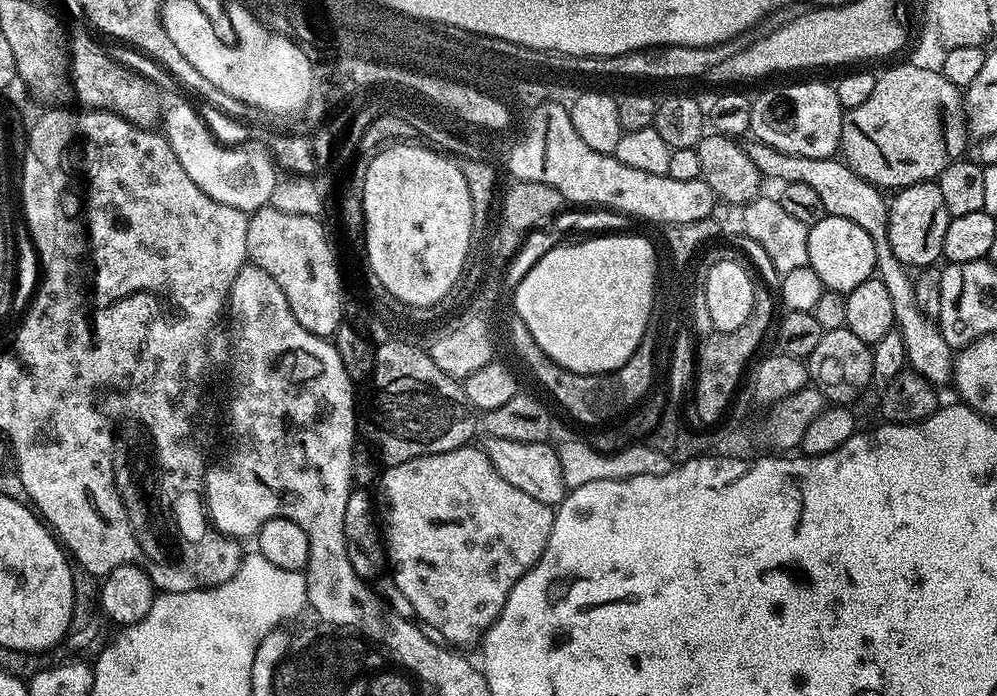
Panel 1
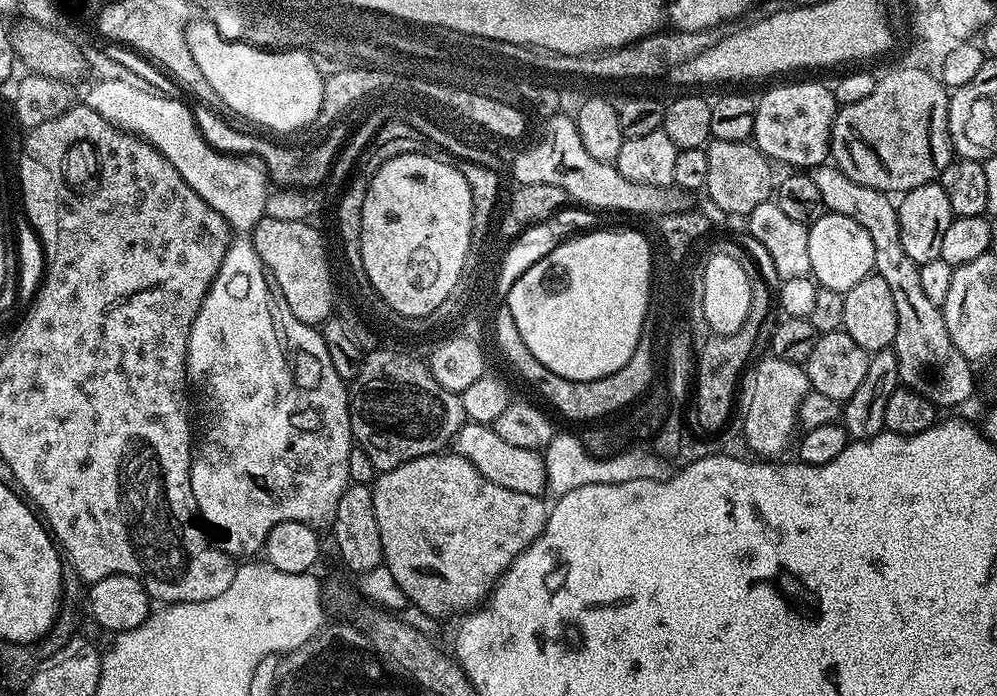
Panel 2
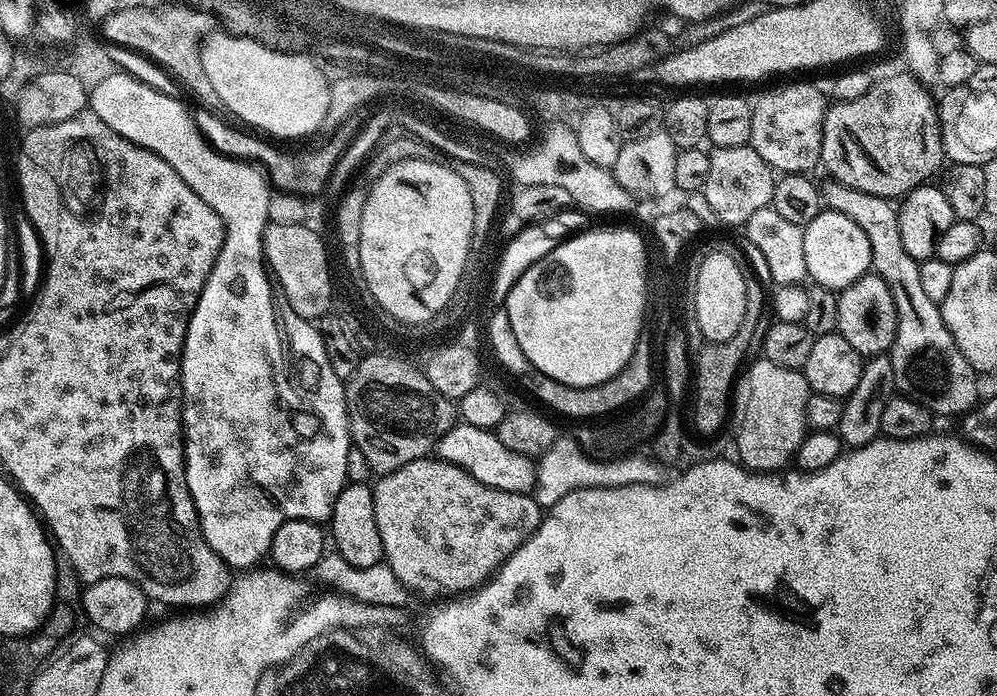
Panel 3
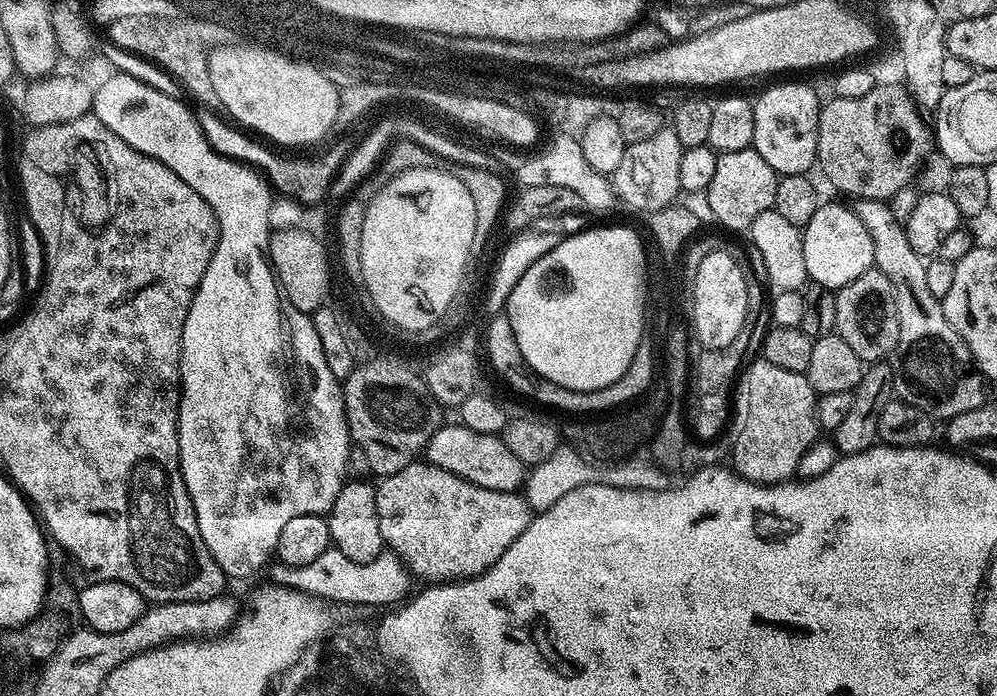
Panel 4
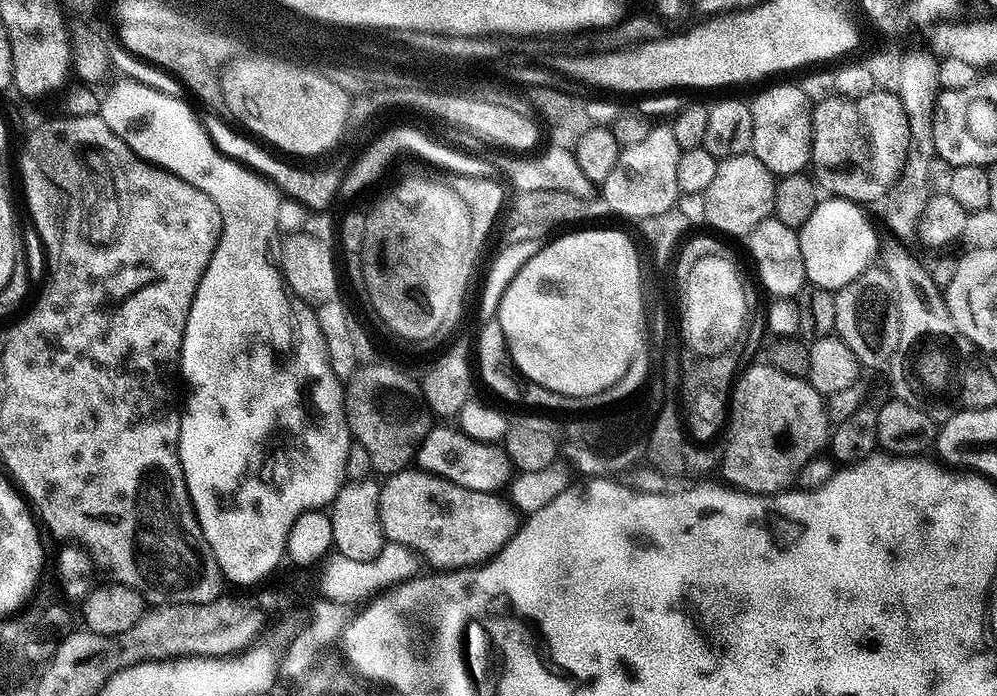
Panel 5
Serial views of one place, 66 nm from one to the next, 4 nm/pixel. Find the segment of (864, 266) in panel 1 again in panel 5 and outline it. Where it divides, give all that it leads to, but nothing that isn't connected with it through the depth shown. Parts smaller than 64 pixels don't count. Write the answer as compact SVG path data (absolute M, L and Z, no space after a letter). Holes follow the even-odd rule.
M824 198L809 220L798 229L809 285L835 290L854 282L858 274L873 267L875 260L872 259L875 256L877 259L882 243L871 218L864 212L867 211L852 200Z

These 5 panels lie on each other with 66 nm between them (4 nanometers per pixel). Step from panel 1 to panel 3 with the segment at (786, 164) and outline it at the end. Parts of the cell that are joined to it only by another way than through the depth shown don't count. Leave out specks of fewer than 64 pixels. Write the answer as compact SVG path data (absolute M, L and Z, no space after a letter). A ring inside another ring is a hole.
M835 182L823 185L822 195L831 211L846 214L846 218L850 218L860 227L862 234L866 234L872 251L871 271L881 276L886 286L890 286L890 294L894 294L898 326L890 355L894 366L895 391L923 404L937 417L959 417L973 411L981 399L980 384L976 381L978 373L962 354L958 342L954 342L944 315L940 313L940 305L927 296L922 286L920 261L915 260L902 244L900 213L894 206L892 209L893 201L887 196L866 194Z

